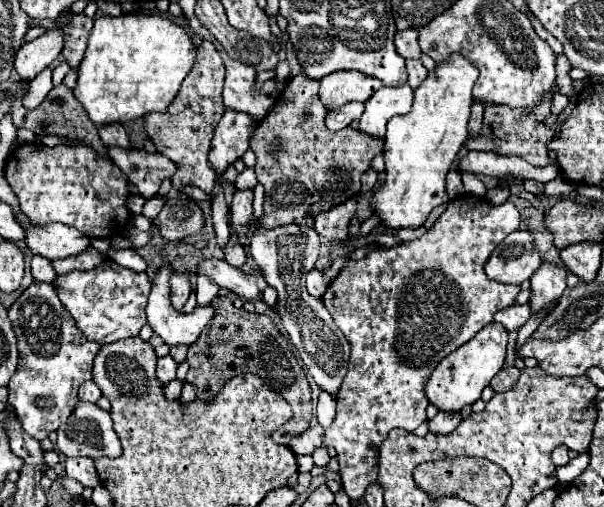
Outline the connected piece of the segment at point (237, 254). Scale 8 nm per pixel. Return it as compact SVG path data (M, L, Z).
M229 240L229 242L225 244L225 258L227 258L229 264L233 264L233 266L237 268L243 266L247 261L247 254L242 247L243 246L239 246L239 244L234 243L232 240Z

